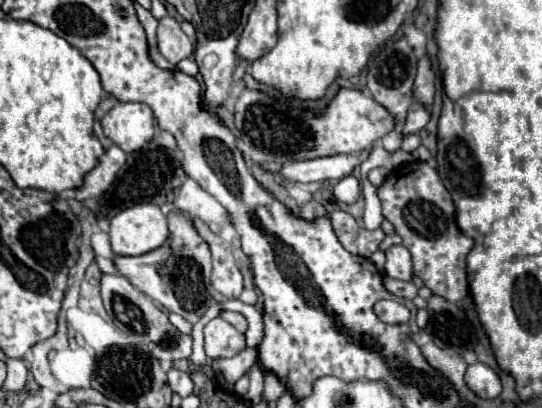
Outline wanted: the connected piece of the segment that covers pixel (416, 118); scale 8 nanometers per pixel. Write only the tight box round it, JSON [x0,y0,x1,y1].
[403,103,429,135]

